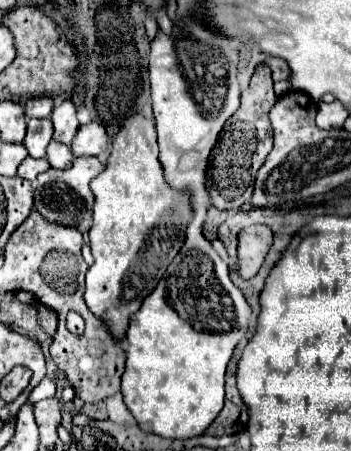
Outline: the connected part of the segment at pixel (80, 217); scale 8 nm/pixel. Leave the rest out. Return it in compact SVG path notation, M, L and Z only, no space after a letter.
M75 158L73 166L67 170L49 168L47 172L39 174L37 180L33 182L35 210L47 222L73 226L79 232L83 232L87 226L91 226L91 220L93 220L93 192L89 190L89 182L103 170L105 170L105 164L99 162L99 158Z

